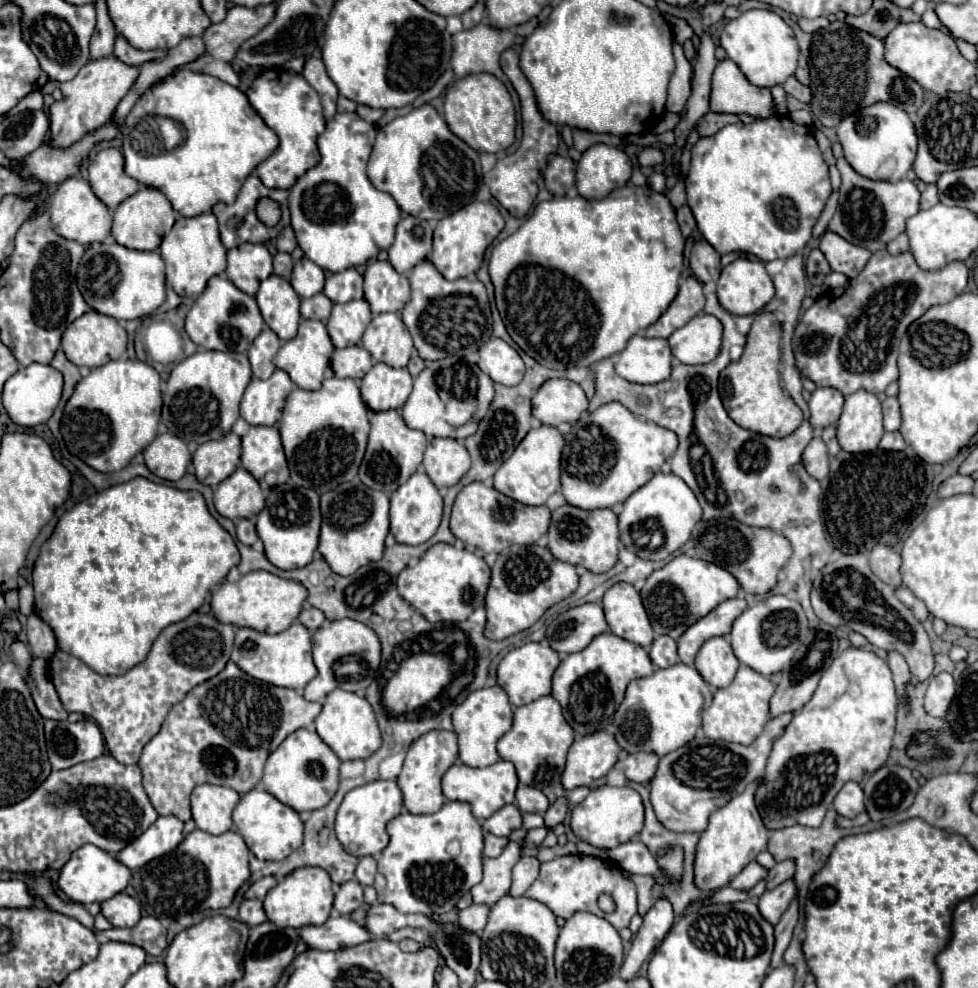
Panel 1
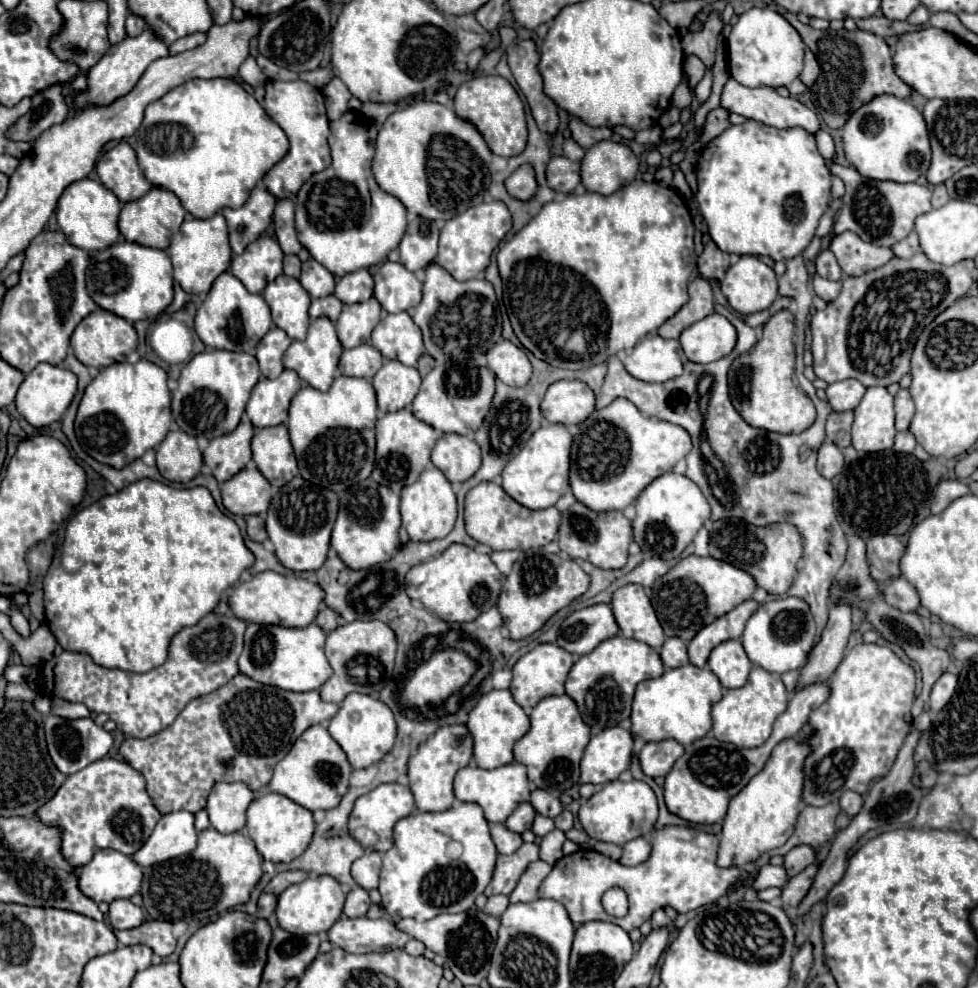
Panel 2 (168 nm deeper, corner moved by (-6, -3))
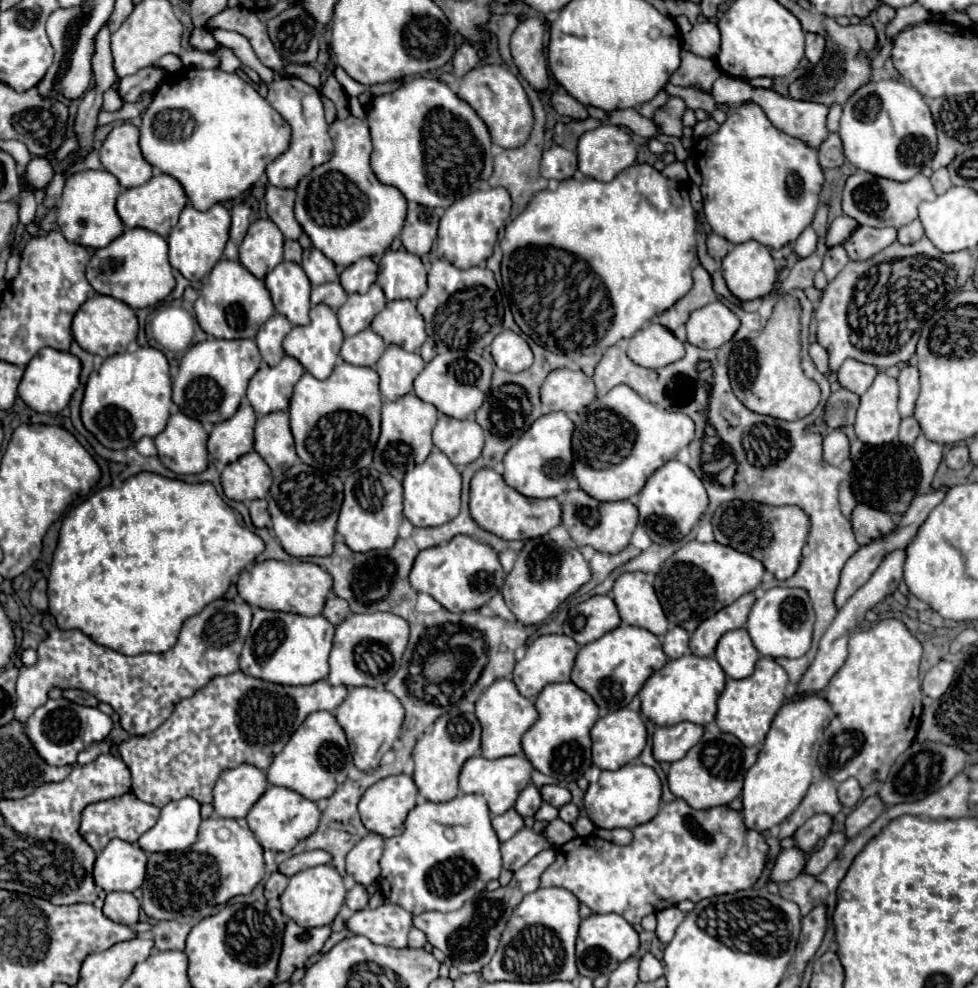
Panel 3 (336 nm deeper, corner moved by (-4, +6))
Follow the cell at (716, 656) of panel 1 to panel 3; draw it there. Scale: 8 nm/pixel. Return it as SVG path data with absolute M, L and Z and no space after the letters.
M745 628L731 630L721 636L715 652L715 660L721 664L727 676L731 678L747 678L753 674L755 662L759 660L759 652L753 646Z

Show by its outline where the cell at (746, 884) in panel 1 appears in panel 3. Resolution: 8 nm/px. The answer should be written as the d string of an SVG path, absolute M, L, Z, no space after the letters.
M789 848L789 850L783 850L779 854L779 858L775 860L775 866L773 866L773 880L775 882L783 882L783 880L793 880L797 878L803 868L805 868L805 852L801 848Z

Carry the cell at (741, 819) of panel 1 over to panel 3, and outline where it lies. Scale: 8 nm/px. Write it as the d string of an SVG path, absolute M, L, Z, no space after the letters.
M807 692L797 700L787 700L771 722L771 730L759 750L759 758L745 776L743 784L743 818L747 828L763 832L781 824L803 800L817 764L823 730L829 724L833 710L823 692Z

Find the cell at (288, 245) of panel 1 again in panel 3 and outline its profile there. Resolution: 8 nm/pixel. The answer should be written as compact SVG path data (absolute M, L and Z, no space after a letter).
M269 186L263 198L265 198L265 210L267 210L269 218L283 232L285 240L297 240L303 234L303 228L297 224L295 214L293 214L295 190Z

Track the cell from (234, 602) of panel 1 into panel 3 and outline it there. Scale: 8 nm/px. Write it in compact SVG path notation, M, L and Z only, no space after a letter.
M265 560L257 562L251 570L241 572L237 590L239 596L257 608L265 610L283 610L301 616L317 616L325 606L325 598L333 588L333 578L327 570L313 562L279 562L279 560Z

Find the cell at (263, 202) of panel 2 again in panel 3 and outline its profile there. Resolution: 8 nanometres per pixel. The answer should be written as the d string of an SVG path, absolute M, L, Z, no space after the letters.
M237 204L231 210L231 232L229 232L229 242L227 242L227 250L225 256L229 260L237 260L237 248L247 232L251 224L251 210L245 204Z

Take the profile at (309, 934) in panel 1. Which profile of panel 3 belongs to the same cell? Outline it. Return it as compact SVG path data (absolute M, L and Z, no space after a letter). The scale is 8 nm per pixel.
M389 902L375 910L363 908L347 920L347 928L353 934L363 934L373 944L383 944L393 948L407 946L407 934L411 926L413 926L413 914Z

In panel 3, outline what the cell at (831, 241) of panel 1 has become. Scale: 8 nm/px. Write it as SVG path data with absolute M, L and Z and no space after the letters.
M859 226L843 244L851 260L867 260L897 240L897 228Z

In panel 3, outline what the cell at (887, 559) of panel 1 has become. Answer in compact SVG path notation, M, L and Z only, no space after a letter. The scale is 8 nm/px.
M861 502L853 508L851 526L853 526L853 532L855 532L855 540L861 546L869 544L871 540L875 540L883 534L889 534L895 528L895 524L893 524L893 520L887 512L869 508L867 504L861 504Z

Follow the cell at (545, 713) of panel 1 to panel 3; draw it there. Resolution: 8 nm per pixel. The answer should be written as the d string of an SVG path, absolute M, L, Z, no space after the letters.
M573 682L549 684L535 700L539 720L523 736L523 752L527 760L543 774L557 778L561 784L575 782L591 768L591 728L599 718L593 698Z

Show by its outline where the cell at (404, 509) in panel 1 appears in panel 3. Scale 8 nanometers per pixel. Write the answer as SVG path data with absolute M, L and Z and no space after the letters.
M437 448L427 456L423 464L419 464L417 468L405 474L403 488L405 488L403 514L413 526L421 526L421 528L441 526L453 520L461 510L461 474L451 464L451 460Z

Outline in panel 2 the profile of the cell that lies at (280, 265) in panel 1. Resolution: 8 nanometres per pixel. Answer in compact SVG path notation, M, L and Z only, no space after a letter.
M285 255L283 259L283 273L289 277L299 277L301 271L301 261L297 255Z

